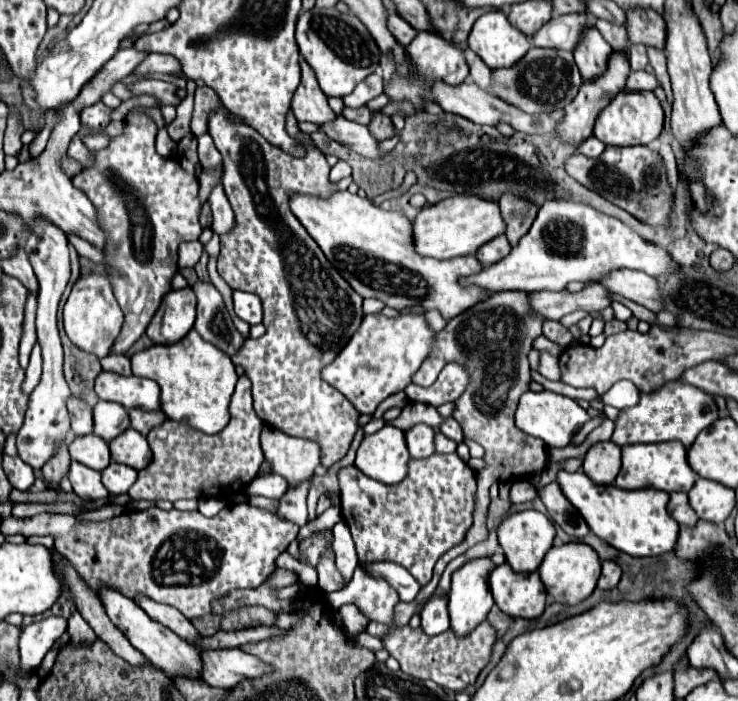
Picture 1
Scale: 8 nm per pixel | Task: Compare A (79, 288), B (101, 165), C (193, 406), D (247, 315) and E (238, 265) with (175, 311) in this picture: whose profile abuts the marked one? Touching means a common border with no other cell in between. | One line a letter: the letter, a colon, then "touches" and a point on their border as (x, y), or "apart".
A: apart
B: touches (156, 310)
C: touches (172, 342)
D: apart
E: apart

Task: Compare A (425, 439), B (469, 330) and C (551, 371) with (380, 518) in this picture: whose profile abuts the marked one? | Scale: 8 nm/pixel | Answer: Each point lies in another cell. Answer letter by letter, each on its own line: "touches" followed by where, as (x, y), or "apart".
A: touches (423, 458)
B: touches (465, 533)
C: apart

